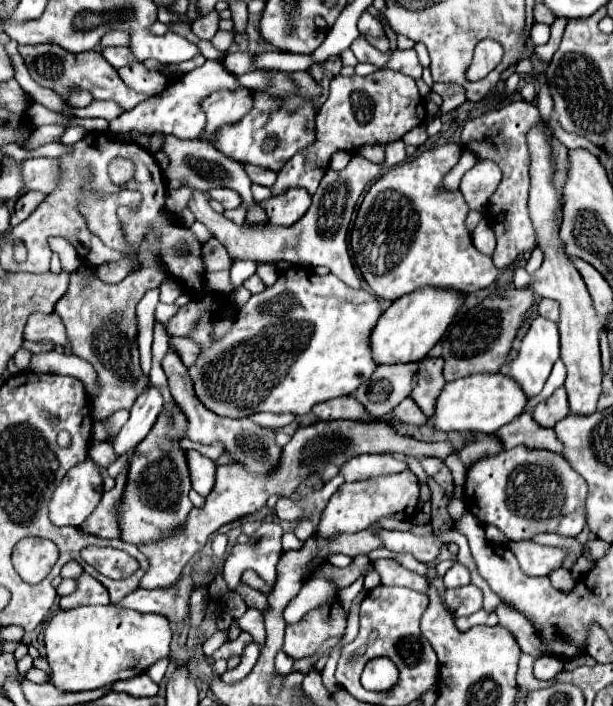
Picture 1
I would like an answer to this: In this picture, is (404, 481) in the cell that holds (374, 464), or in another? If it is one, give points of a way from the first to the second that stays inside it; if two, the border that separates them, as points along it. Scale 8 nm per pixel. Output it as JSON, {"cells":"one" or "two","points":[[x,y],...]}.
{"cells":"two","points":[[345,483],[375,479],[377,476],[382,475],[399,474],[399,472],[404,472],[408,469]]}

